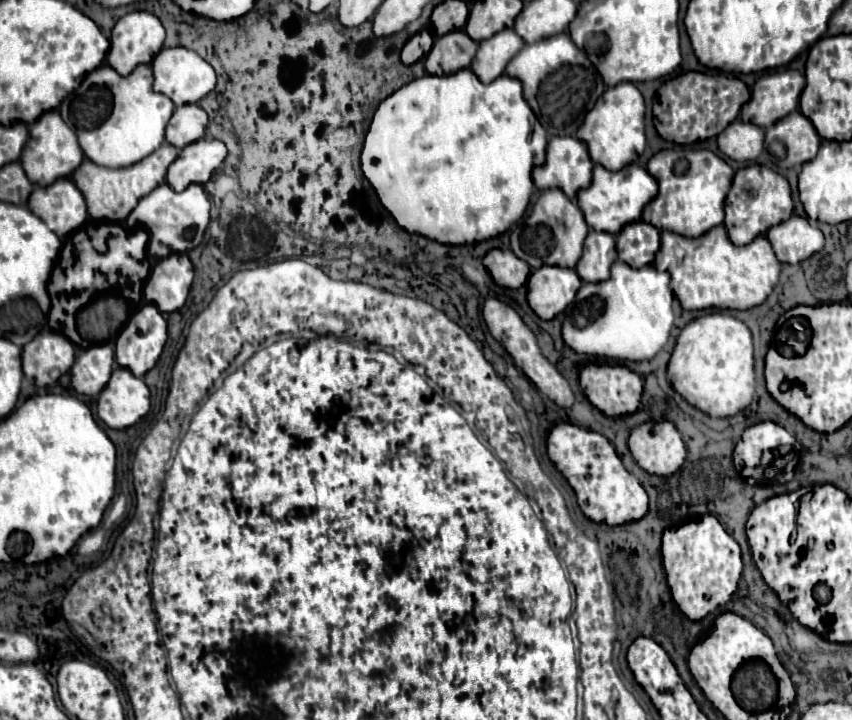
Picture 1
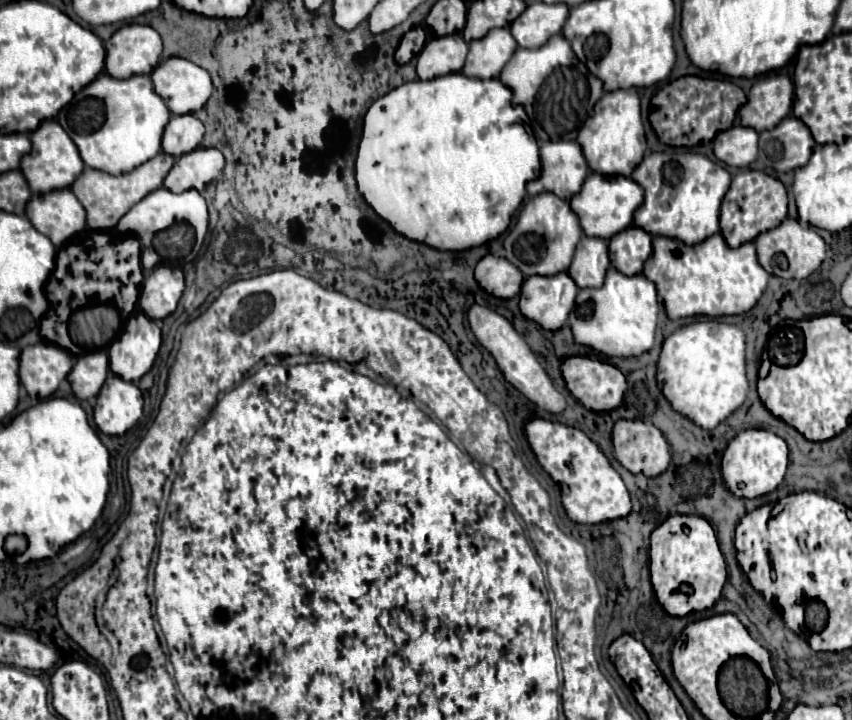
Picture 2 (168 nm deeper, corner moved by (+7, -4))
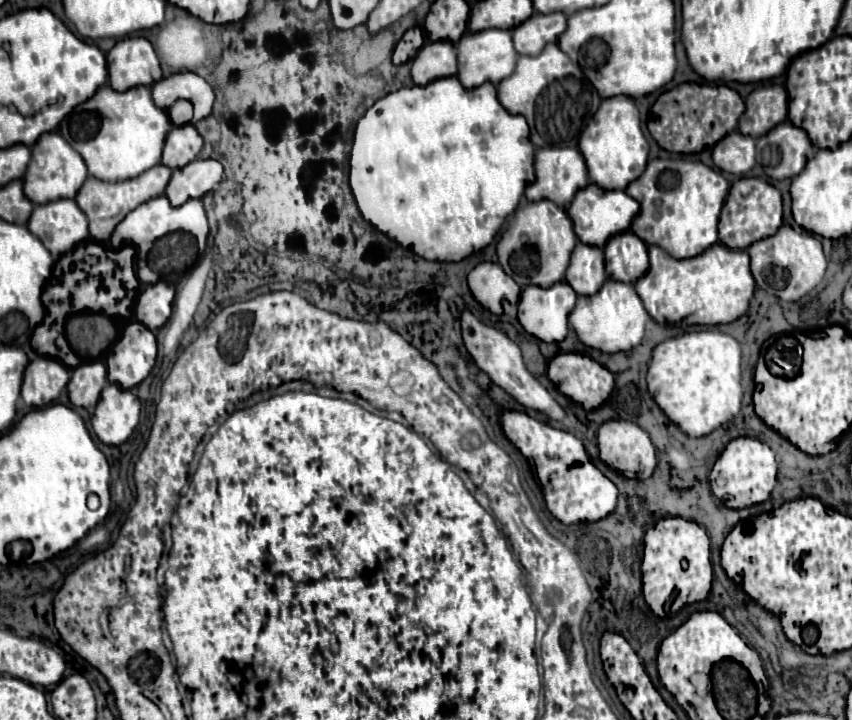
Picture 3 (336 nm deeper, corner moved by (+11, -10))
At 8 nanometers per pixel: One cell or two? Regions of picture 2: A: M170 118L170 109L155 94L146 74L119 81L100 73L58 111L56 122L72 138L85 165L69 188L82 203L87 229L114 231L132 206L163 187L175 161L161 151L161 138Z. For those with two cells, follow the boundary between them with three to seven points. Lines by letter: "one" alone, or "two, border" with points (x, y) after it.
A: two, border (160, 150), (136, 167), (117, 175), (106, 173), (93, 167), (85, 167)

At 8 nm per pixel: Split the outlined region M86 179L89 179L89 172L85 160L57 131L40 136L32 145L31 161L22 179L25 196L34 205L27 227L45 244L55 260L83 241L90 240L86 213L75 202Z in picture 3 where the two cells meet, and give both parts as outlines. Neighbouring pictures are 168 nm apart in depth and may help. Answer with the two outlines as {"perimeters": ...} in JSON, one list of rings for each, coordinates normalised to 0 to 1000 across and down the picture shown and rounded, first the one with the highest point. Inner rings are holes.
{"perimeters":[[[[58,183],[46,190],[36,204],[36,224],[26,249],[27,265],[39,285],[55,283],[62,278],[88,276],[92,265],[104,249],[104,239],[94,213],[83,206],[73,189]]],[[[88,276],[62,278],[55,283],[40,285],[32,315],[36,325],[53,339],[54,346],[59,349],[59,354],[65,361],[77,354],[77,350],[86,347],[97,335],[106,333],[101,296],[96,294]]]]}

